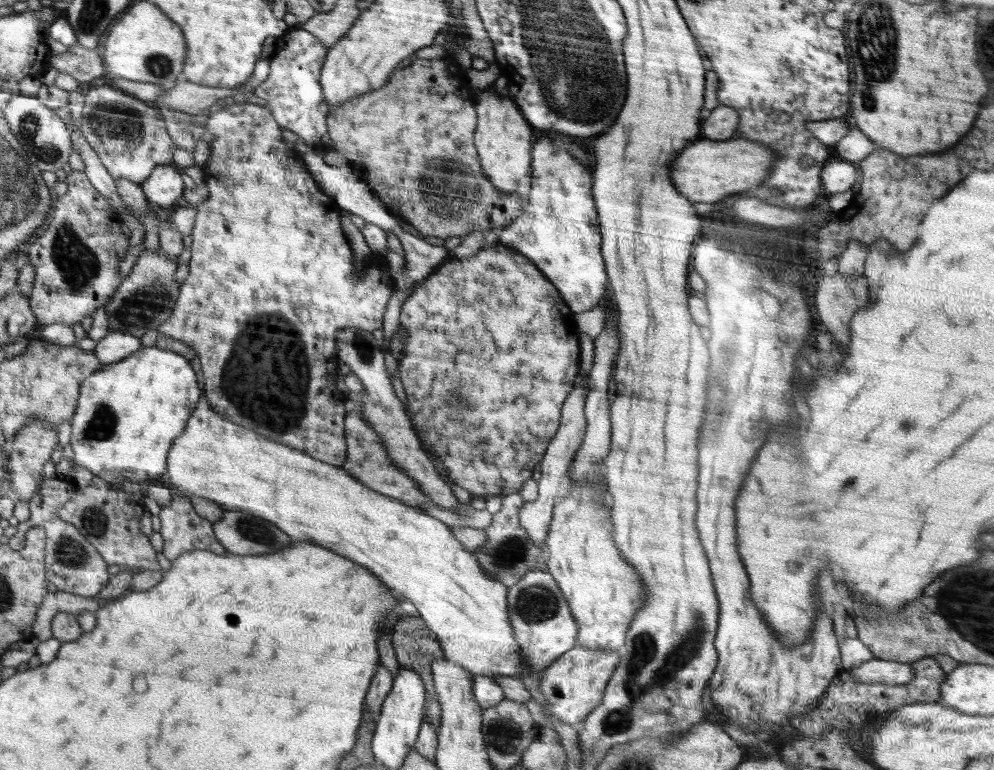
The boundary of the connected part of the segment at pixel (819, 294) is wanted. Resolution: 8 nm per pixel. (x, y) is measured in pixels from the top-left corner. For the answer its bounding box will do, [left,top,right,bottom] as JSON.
[814,272,870,346]

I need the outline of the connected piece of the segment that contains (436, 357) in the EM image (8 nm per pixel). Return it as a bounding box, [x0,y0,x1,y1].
[398,242,582,498]

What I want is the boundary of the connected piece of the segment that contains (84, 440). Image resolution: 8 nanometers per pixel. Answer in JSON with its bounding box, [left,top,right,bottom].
[69,346,202,482]

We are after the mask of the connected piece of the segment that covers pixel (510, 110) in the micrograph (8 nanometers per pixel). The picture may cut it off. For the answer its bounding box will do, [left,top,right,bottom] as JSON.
[473,88,532,193]

